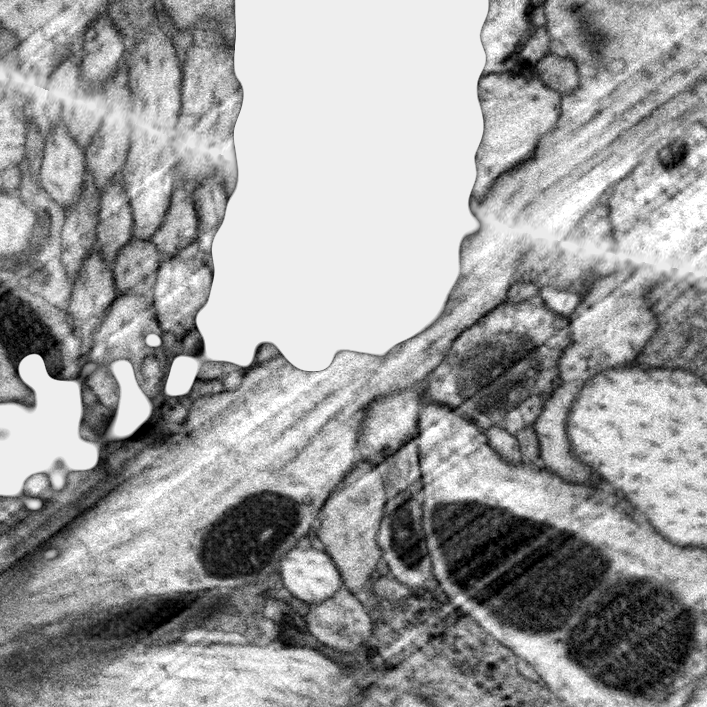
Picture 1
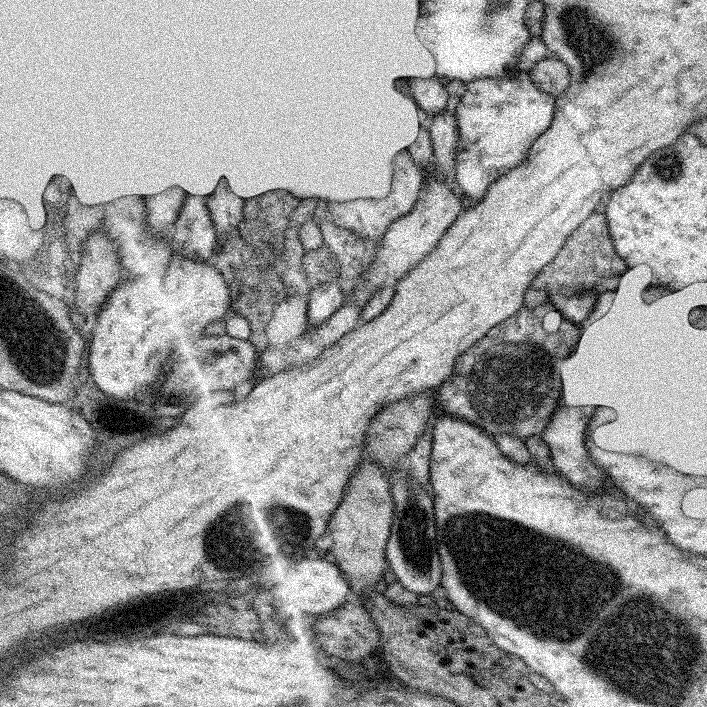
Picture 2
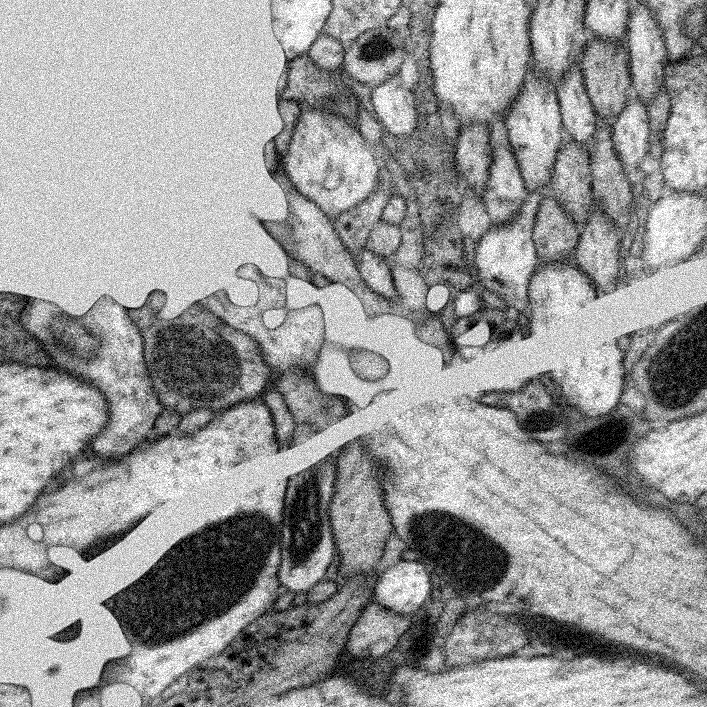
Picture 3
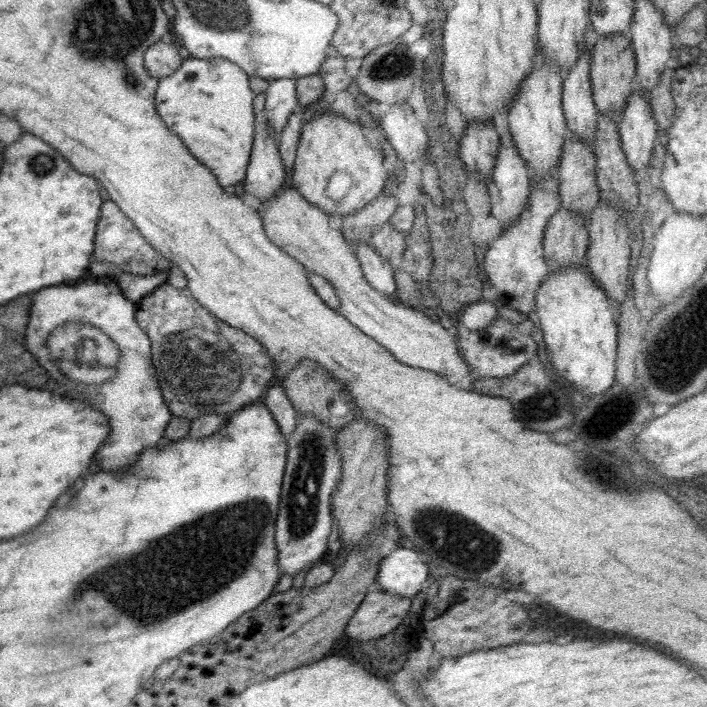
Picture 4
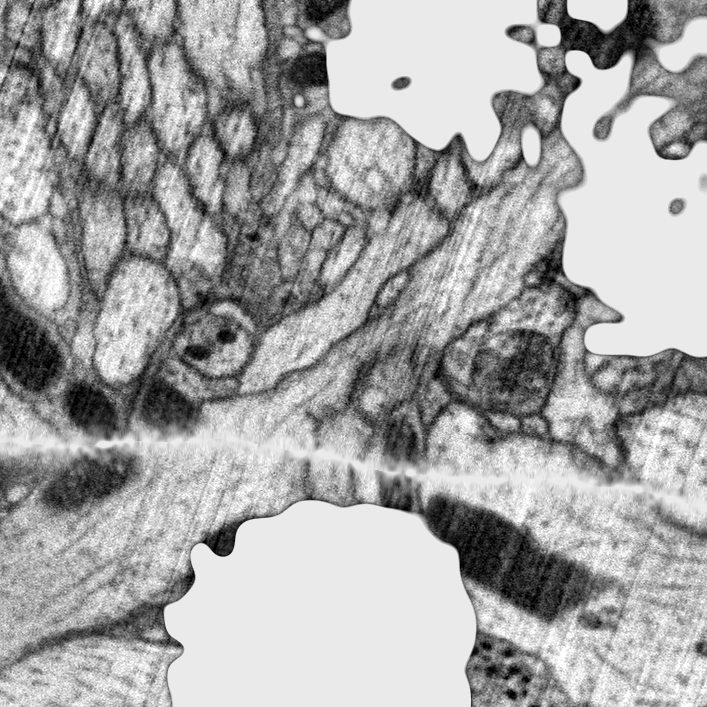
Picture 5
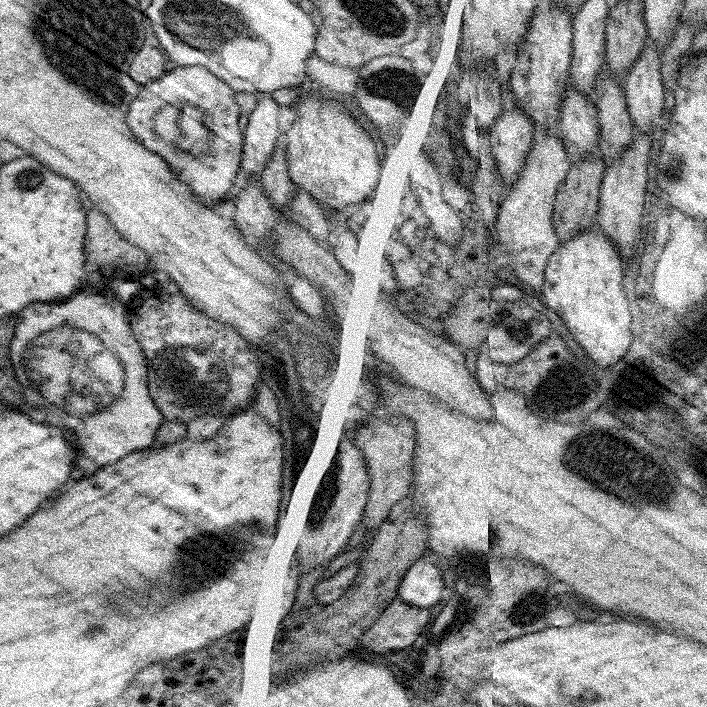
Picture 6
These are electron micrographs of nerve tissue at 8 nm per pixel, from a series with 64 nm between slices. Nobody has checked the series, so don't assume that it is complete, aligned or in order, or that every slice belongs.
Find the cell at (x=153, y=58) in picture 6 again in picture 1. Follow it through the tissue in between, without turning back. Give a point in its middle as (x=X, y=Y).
(x=560, y=75)

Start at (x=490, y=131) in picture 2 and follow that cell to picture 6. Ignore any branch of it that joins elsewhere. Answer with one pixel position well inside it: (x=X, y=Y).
(x=188, y=118)

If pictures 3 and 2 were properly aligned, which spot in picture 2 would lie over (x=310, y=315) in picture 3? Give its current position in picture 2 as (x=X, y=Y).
(x=399, y=327)

